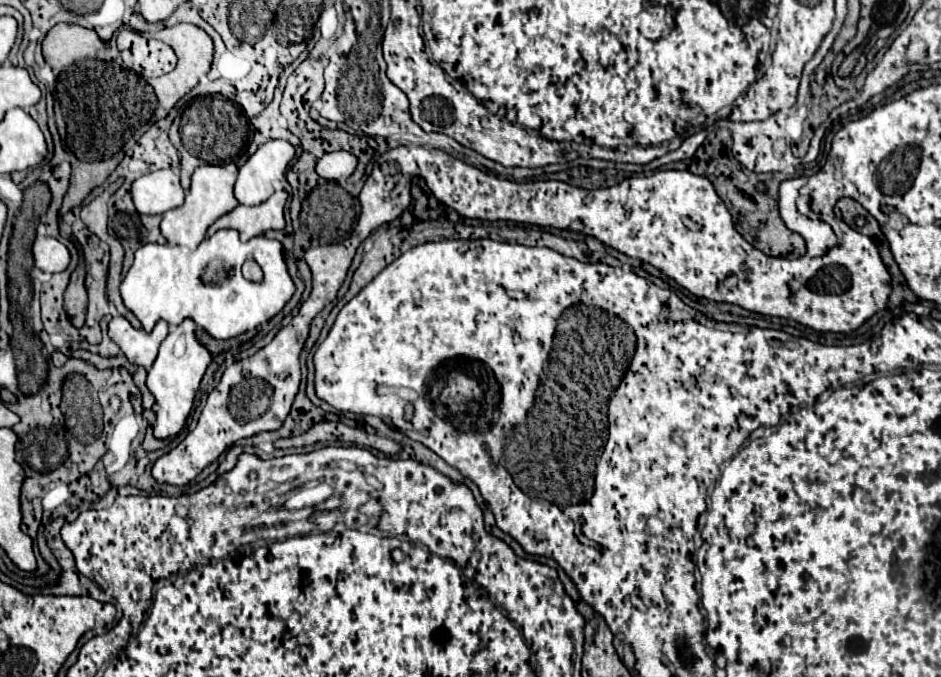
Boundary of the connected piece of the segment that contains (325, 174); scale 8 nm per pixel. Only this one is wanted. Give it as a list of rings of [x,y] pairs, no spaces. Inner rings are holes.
[[[333,151],[333,153],[325,153],[319,161],[317,161],[317,173],[323,179],[329,181],[339,181],[339,179],[347,179],[355,173],[357,169],[357,157],[349,151]]]

